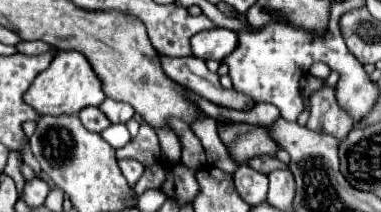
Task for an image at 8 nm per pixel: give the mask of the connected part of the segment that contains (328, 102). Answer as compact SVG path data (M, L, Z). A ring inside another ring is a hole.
M323 86L311 96L311 116L307 120L307 126L343 140L353 128L353 120L349 120L349 116L337 106L335 90Z

